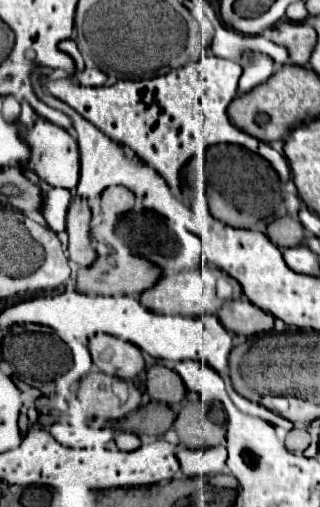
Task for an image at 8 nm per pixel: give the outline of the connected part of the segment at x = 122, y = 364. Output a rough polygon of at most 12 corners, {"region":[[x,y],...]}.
{"region":[[100,334],[92,360],[112,376],[134,380],[146,370],[134,344]]}

